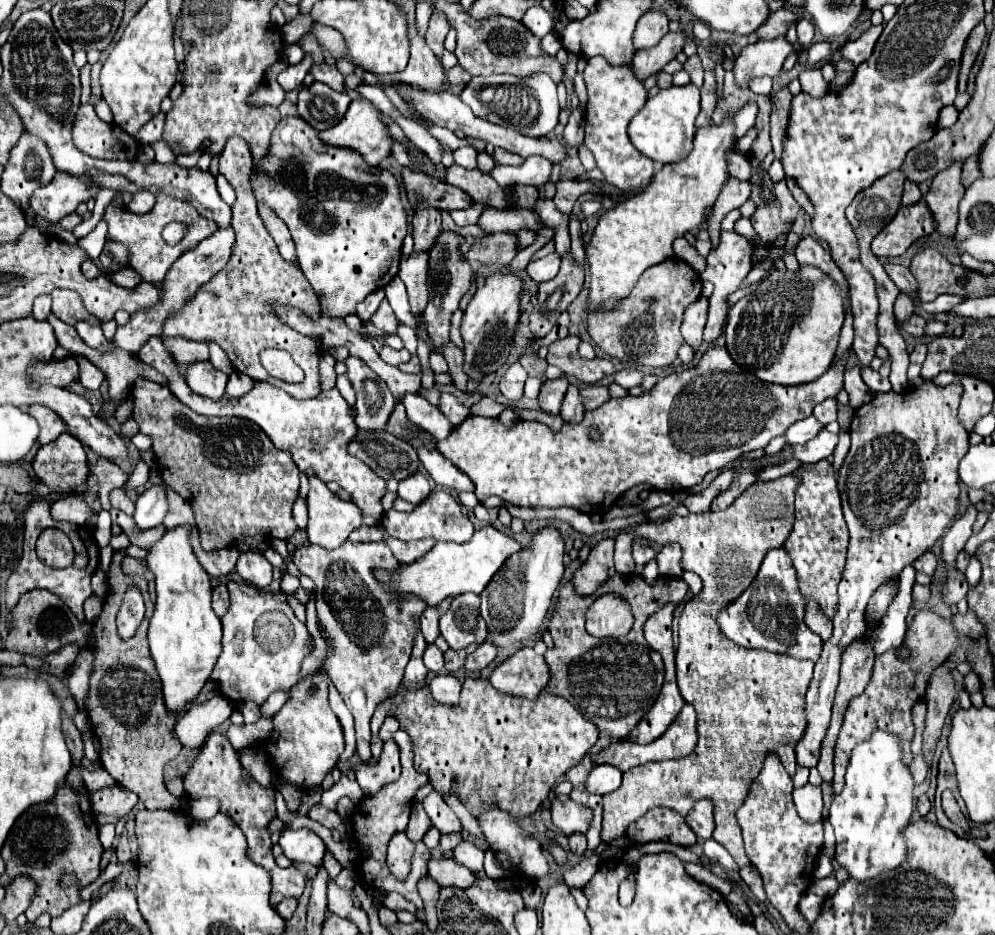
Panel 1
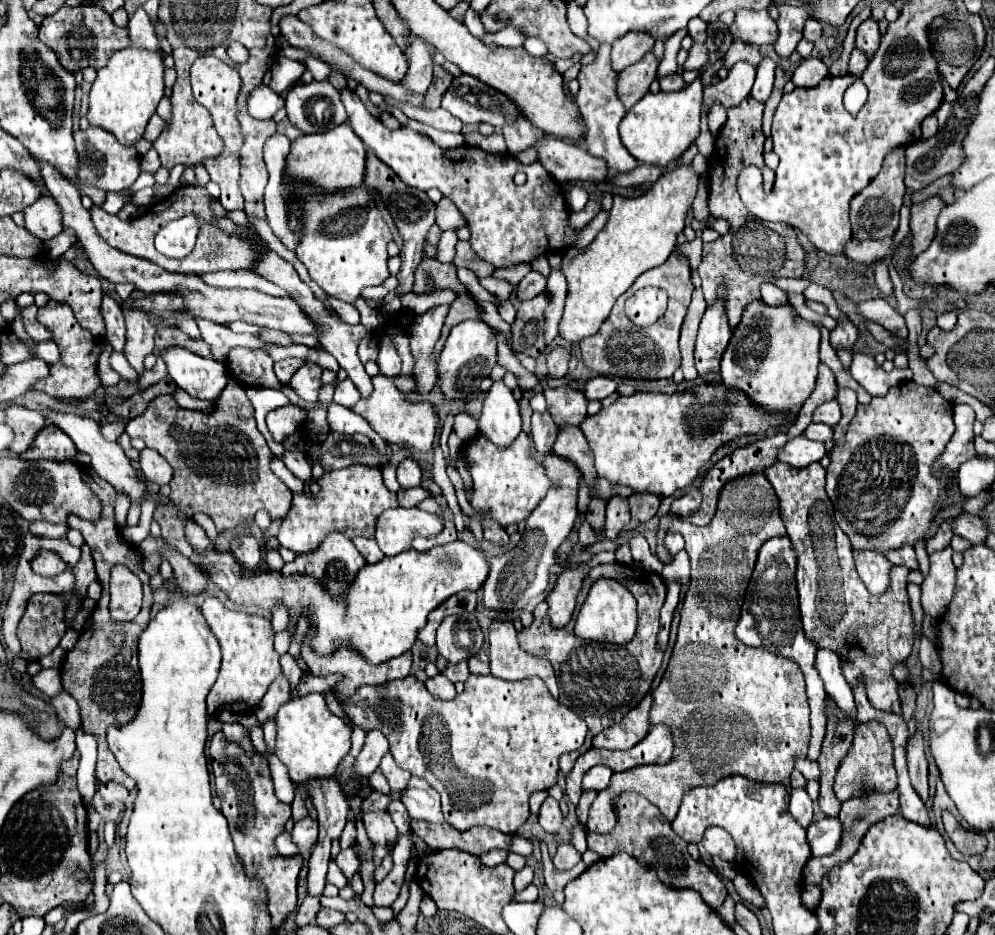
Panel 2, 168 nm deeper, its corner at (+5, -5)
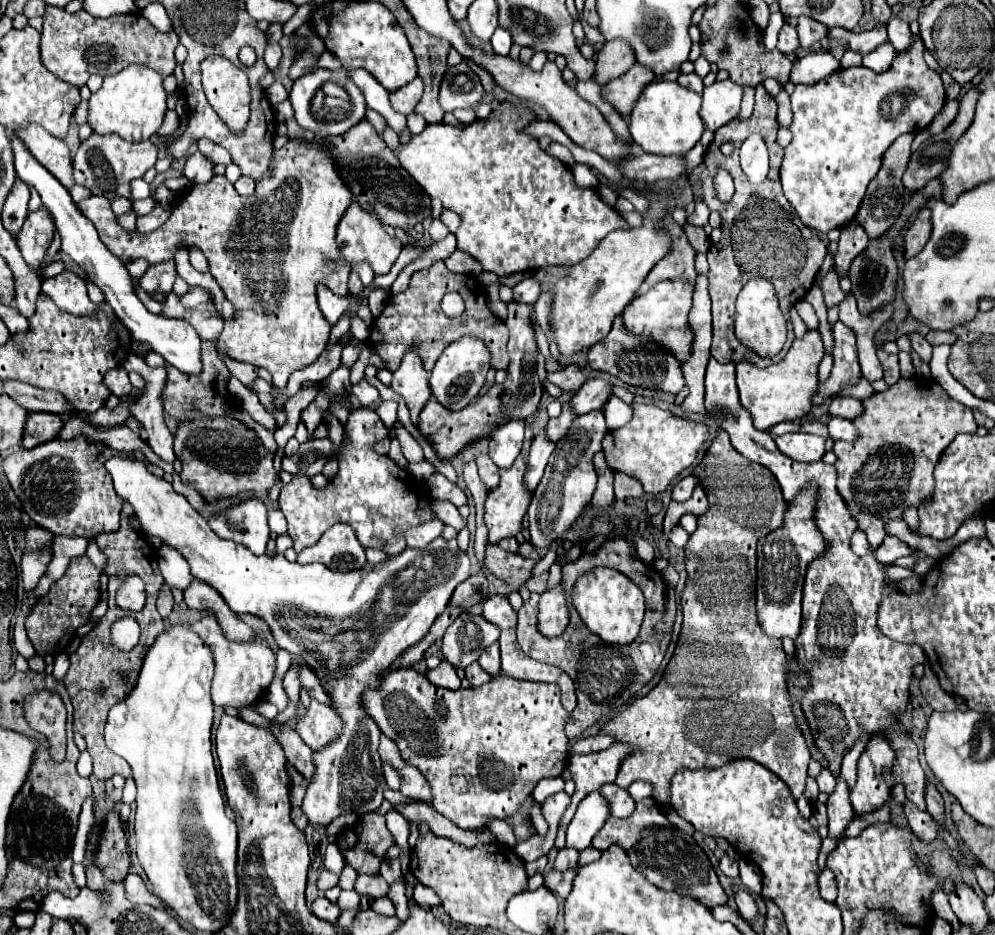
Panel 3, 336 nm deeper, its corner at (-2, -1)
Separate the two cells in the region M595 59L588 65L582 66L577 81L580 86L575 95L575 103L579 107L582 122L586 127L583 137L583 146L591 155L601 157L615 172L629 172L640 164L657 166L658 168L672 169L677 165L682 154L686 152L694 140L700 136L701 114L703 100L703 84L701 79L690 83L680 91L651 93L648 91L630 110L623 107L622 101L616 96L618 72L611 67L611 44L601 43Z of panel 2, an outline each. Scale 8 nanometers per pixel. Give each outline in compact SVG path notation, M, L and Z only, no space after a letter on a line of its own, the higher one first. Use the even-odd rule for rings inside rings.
M601 43L598 53L595 54L594 61L582 66L577 77L577 81L580 83L580 91L575 95L574 100L579 107L582 122L586 127L582 144L591 155L606 160L607 165L615 172L629 172L640 164L628 152L627 147L624 147L619 134L620 122L622 122L627 110L616 96L618 72L611 67L611 44Z
M701 79L690 83L680 91L651 93L648 91L630 110L627 110L619 126L622 144L639 161L658 168L672 169L682 154L700 136L703 100Z

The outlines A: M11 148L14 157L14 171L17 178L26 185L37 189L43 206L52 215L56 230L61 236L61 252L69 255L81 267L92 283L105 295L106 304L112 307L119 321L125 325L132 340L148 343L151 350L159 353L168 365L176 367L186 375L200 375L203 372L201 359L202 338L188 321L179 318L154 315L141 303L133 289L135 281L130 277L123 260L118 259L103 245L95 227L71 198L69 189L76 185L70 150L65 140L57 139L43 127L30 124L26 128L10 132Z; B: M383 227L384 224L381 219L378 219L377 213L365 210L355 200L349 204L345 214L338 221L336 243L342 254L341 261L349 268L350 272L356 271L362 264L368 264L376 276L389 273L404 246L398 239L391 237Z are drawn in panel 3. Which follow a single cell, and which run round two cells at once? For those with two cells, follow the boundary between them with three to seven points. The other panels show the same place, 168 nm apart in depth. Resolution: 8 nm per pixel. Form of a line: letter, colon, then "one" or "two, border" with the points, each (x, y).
A: two, border (15, 132), (14, 134), (28, 148), (32, 156), (68, 190)
B: one

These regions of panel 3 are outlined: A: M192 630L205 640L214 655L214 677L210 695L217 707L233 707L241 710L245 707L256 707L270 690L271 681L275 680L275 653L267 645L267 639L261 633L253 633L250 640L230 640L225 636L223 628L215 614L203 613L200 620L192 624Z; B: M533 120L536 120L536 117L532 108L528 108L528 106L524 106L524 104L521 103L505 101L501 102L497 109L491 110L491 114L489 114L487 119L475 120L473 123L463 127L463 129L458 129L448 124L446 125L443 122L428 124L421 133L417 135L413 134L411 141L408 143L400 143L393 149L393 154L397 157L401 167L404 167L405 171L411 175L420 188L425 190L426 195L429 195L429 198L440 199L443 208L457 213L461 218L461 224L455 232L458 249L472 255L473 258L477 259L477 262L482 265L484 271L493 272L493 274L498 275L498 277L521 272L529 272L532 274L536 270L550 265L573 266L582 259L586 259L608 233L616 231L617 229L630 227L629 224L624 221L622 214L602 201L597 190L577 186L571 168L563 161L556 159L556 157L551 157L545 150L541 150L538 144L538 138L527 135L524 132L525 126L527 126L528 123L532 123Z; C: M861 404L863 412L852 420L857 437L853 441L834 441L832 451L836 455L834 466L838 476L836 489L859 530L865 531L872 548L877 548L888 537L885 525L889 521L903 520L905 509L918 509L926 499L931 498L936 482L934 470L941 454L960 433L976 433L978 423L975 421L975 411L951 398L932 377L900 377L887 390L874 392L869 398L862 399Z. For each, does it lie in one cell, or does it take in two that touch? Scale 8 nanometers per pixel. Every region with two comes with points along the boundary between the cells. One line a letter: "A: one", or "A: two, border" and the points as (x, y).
A: one
B: one
C: one

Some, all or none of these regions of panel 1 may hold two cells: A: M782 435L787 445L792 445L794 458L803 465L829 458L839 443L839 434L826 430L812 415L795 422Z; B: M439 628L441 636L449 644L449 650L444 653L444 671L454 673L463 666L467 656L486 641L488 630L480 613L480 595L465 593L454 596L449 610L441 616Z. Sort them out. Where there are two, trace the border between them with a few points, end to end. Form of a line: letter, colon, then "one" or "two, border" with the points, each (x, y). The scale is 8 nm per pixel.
A: two, border (823, 427), (811, 439), (792, 445)
B: two, border (478, 644), (474, 642), (462, 649), (449, 648)

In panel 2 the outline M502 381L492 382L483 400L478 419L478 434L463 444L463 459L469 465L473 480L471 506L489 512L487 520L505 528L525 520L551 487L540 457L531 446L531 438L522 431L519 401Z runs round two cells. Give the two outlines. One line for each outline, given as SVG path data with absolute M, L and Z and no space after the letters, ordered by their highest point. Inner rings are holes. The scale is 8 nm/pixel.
M502 381L492 382L483 400L478 419L478 434L486 437L495 447L508 447L522 430L519 401Z
M519 433L508 447L498 448L483 435L476 434L463 444L463 459L469 465L473 480L471 506L476 511L489 512L487 520L505 528L525 520L551 487L540 457L531 446L531 438Z

